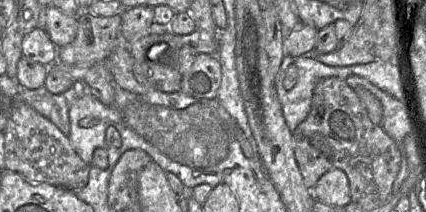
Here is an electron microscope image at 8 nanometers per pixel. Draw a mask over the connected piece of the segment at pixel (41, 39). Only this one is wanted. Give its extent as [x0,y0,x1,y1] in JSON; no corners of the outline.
[22,26,58,66]

